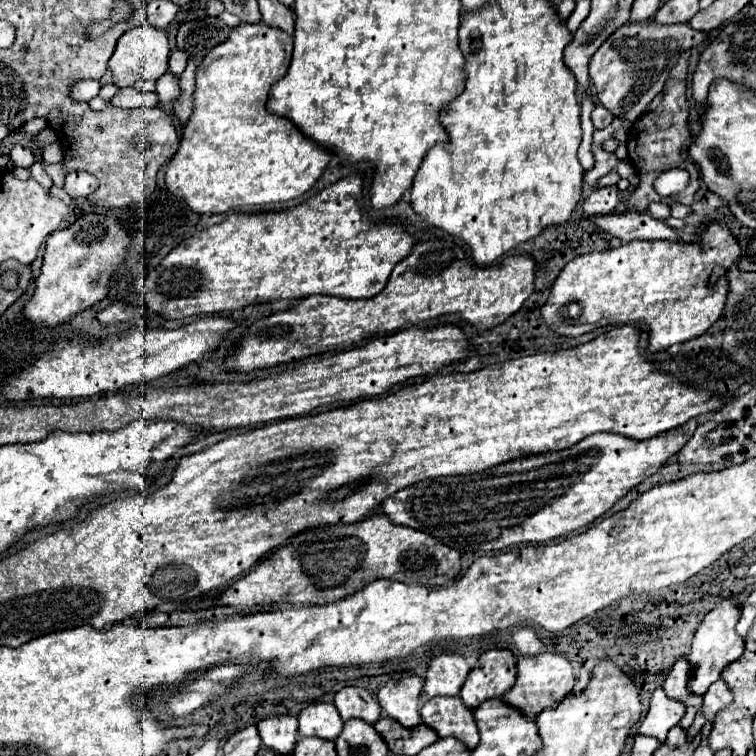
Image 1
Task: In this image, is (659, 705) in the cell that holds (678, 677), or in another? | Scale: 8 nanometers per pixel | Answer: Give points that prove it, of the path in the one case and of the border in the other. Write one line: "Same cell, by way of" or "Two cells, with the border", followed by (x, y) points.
Two cells, with the border (661, 687), (668, 698), (679, 700), (686, 707), (685, 716), (679, 724)

